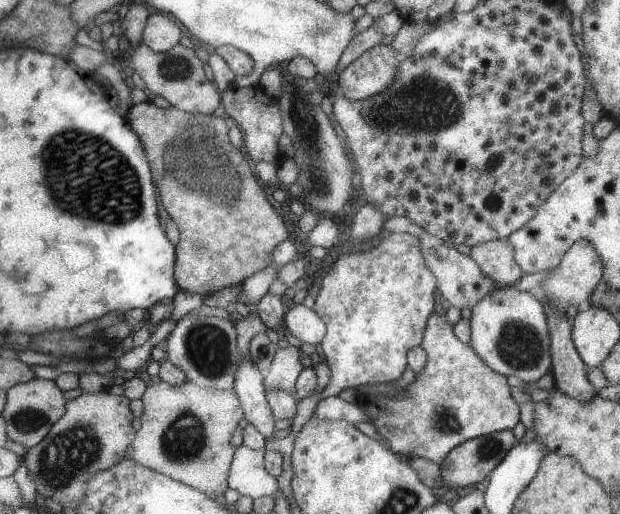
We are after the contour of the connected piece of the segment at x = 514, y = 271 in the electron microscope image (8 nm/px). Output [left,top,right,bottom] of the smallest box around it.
[470,238,523,288]

